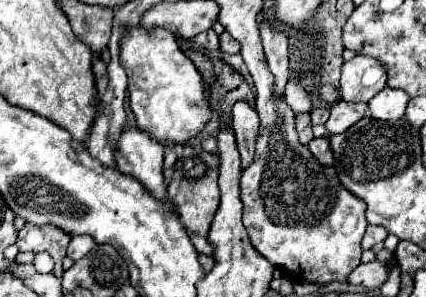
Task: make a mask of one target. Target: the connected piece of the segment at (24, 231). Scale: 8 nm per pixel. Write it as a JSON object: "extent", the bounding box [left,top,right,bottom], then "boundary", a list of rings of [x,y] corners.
{"extent":[16,223,70,277],"boundary":[[[26,223],[20,231],[18,231],[18,241],[16,245],[20,247],[20,251],[48,251],[54,259],[54,275],[62,277],[64,269],[62,269],[62,259],[66,257],[66,247],[68,247],[70,235],[66,235],[62,229],[54,227],[54,225],[30,225]]]}

